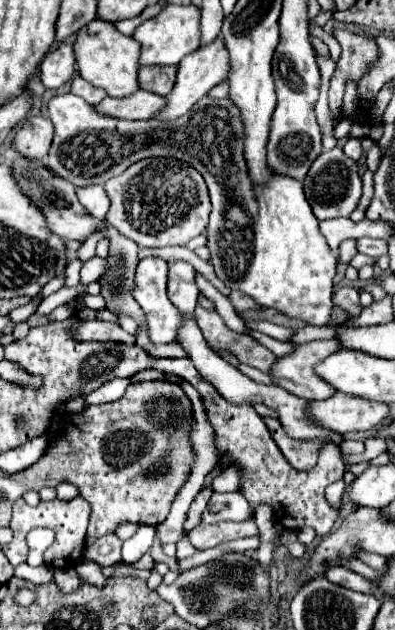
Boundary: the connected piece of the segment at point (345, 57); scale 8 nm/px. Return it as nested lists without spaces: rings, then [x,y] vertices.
[[[335,31],[335,39],[341,43],[341,59],[337,63],[337,69],[331,77],[329,93],[343,93],[345,83],[353,79],[355,83],[365,75],[371,61],[377,57],[377,45],[373,39],[359,37],[351,31]]]

